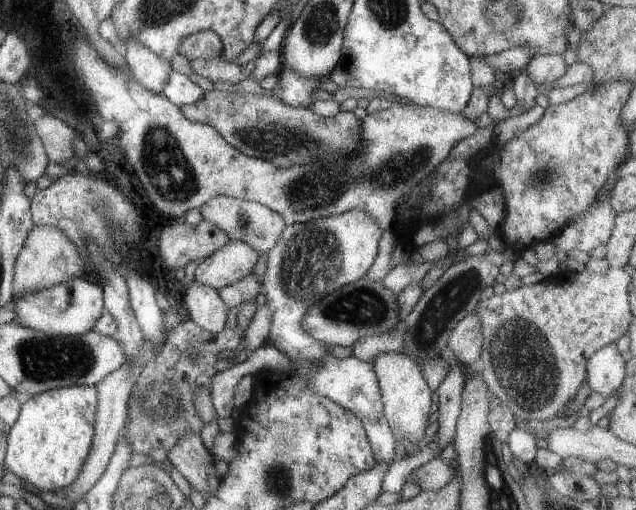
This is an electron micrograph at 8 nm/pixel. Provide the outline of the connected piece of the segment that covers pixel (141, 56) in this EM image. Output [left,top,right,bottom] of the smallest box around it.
[122,39,172,93]

